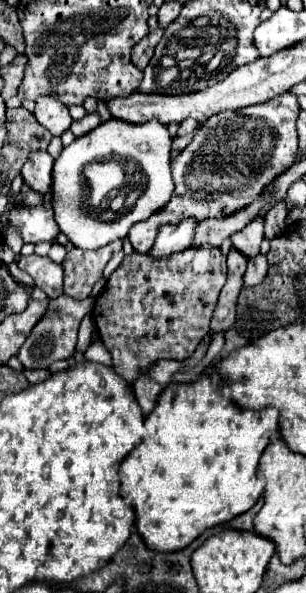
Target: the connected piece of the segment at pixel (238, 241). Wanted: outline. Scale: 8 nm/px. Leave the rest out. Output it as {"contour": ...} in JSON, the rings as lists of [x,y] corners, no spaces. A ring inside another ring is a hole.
{"contour":[[[257,216],[241,232],[235,232],[231,236],[233,248],[237,248],[239,252],[243,252],[249,258],[257,256],[259,254],[259,244],[263,240],[263,224],[265,224],[265,218],[263,216]]]}

